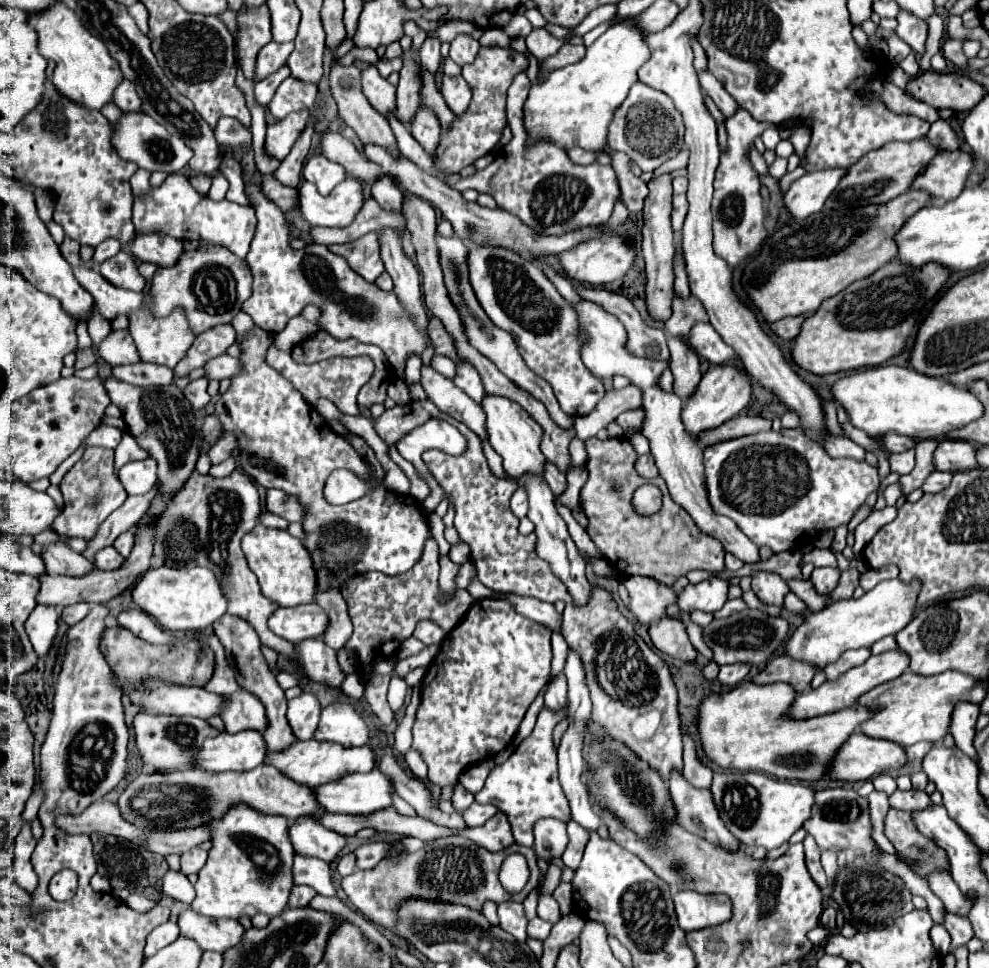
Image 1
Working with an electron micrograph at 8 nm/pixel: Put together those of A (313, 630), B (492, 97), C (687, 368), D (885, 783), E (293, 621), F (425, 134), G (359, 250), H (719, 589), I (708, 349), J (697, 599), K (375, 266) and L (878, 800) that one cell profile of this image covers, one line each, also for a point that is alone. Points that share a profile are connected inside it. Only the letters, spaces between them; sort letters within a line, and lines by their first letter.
A E
B
C
D
F
G K
H J
I
L

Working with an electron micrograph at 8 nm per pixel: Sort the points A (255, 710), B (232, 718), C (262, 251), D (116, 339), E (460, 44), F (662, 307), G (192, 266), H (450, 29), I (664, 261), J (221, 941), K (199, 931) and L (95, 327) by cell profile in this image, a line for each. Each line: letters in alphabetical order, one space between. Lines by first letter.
A B
C
D
E
F I
G
H
J K
L

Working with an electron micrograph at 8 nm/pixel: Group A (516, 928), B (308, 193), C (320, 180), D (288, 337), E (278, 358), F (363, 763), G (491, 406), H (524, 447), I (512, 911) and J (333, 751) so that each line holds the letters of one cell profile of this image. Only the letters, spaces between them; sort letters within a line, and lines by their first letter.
A I
B
C
D
E
F J
G H

